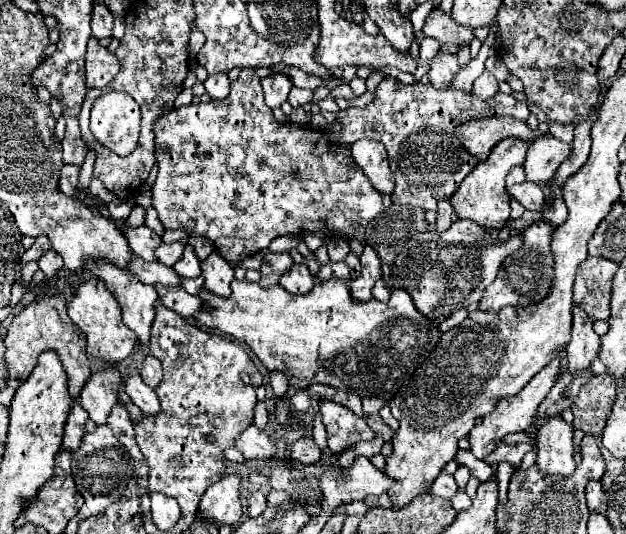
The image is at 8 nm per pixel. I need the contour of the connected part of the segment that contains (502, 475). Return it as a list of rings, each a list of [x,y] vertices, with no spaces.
[[[501,462],[496,469],[496,476],[499,485],[498,500],[504,505],[507,502],[507,493],[510,479],[514,473],[514,468],[508,462]]]

